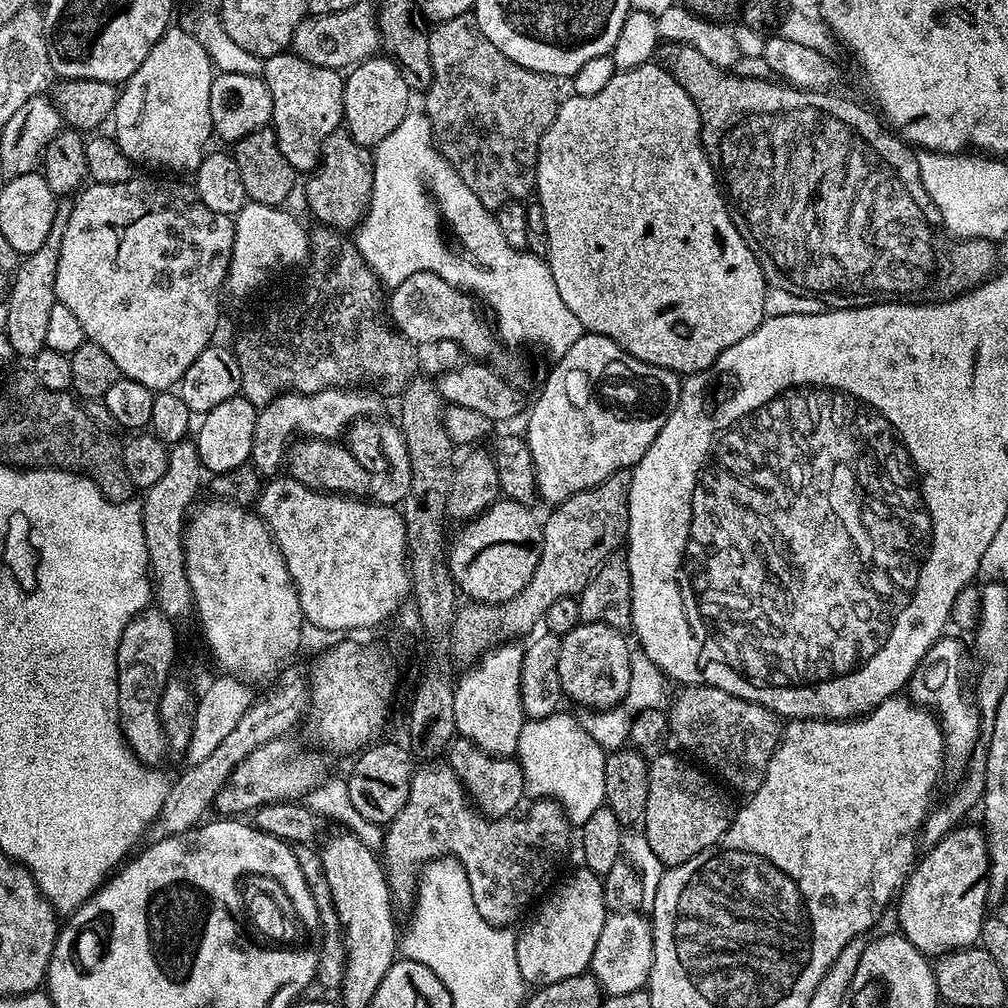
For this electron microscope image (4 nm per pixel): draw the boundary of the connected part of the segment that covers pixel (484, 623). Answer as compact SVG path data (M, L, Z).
M627 468L618 470L606 482L598 486L588 488L585 492L574 494L569 500L555 505L552 512L543 521L544 525L544 545L540 548L540 561L538 570L534 570L534 578L521 590L510 602L505 604L478 604L469 603L469 608L461 607L457 611L456 617L452 620L452 634L450 637L450 651L452 659L457 665L471 665L480 659L489 648L495 648L497 644L508 638L520 638L523 632L531 633L532 627L537 627L538 622L543 621L546 610L550 610L550 605L558 602L558 598L563 596L579 597L581 590L592 581L592 577L604 561L617 551L625 543L628 534L628 495L630 494L630 482L632 473Z

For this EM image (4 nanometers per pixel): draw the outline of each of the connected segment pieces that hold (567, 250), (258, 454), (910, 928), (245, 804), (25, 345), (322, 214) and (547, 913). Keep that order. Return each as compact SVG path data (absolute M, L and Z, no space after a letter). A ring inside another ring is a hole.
M652 62L652 64L640 64L637 68L626 69L625 72L616 70L613 77L610 78L610 82L607 82L606 86L603 87L598 94L593 94L590 97L580 97L572 94L569 95L569 97L569 100L561 99L559 101L554 122L550 122L550 126L542 134L540 149L536 155L536 187L534 192L537 197L540 195L540 197L538 197L538 203L542 208L542 214L545 215L546 238L548 239L546 263L550 274L554 278L554 286L558 286L558 294L562 294L562 302L566 302L566 306L572 311L574 318L578 318L580 327L584 332L596 332L600 336L605 336L614 342L618 342L618 346L622 350L626 350L631 356L647 364L662 366L677 374L703 372L704 369L709 368L723 352L730 350L730 346L742 342L742 338L750 335L753 330L766 319L766 313L764 311L766 281L762 270L758 266L758 262L754 258L754 254L750 250L750 246L746 246L742 234L736 228L736 223L732 221L732 214L726 203L725 193L722 191L716 172L712 169L712 164L709 162L708 156L704 153L704 149L700 143L700 115L698 114L698 110L694 106L690 94L686 94L686 90L682 90L680 83L668 73L667 68L661 68L659 63L656 62Z
M364 386L327 388L310 394L283 393L257 411L254 422L254 446L250 461L252 467L260 473L261 477L275 477L285 463L286 453L293 440L311 438L339 441L357 420L377 415L375 412L380 408L379 399L381 400L381 397L375 391Z
M957 826L942 842L927 849L908 873L894 911L899 931L918 951L939 958L979 941L988 899L988 840L979 827Z
M285 735L266 742L238 763L216 796L214 808L221 817L236 818L244 814L240 812L251 814L264 804L277 804L279 800L299 801L329 778L328 756L323 751L300 748L299 742L292 739Z
M68 198L57 199L54 222L50 225L50 234L46 242L38 246L28 256L21 259L11 277L12 289L8 292L8 309L4 312L2 332L8 336L13 353L17 357L31 358L44 349L46 329L50 310L57 304L56 279L58 278L58 254L62 250L62 234L66 234L66 222L70 222L73 201Z
M341 126L326 138L320 151L320 163L312 169L304 184L304 200L312 216L321 225L337 230L355 229L368 211L372 197L373 153L365 145L354 142L347 127Z
M577 867L578 870L561 888L556 888L544 900L544 905L536 912L536 920L532 920L524 929L519 929L516 938L518 954L518 970L522 970L525 985L543 986L562 982L566 978L583 976L589 971L591 955L594 954L598 936L606 922L609 911L604 905L604 886L601 877L595 876L589 868Z

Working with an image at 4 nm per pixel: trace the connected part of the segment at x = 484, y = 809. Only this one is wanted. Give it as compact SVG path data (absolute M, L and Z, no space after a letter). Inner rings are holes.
M457 735L448 745L447 756L447 767L460 779L469 801L482 815L493 818L513 815L519 809L516 807L526 800L524 775L519 760L510 756L492 756L462 735Z

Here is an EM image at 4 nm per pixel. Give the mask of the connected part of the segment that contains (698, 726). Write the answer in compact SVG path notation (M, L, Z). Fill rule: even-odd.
M693 684L679 691L671 697L667 709L671 739L675 743L677 740L689 752L687 755L717 781L725 780L734 791L743 794L756 792L766 778L766 766L770 766L774 750L780 745L782 724L776 713L714 686Z

